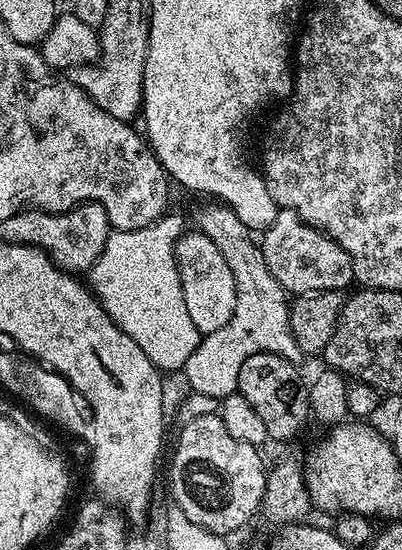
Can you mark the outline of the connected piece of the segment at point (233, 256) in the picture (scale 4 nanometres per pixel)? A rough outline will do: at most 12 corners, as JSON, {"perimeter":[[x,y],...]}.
{"perimeter":[[221,203],[193,224],[234,274],[234,317],[201,338],[191,392],[237,392],[255,353],[295,363],[288,293],[253,232]]}

